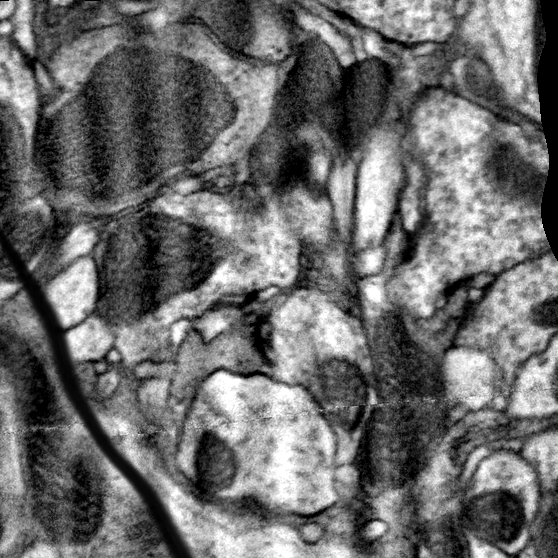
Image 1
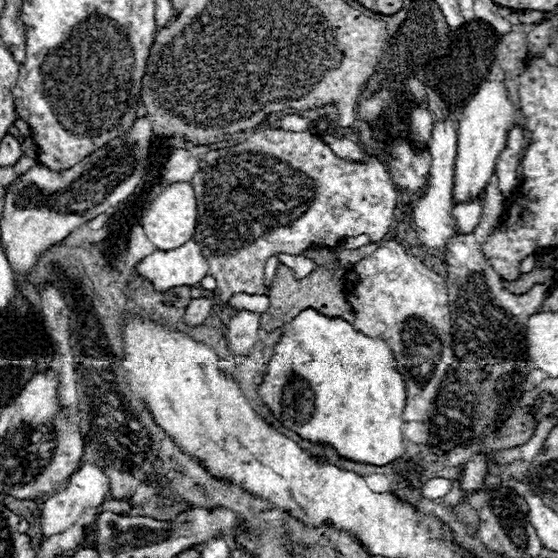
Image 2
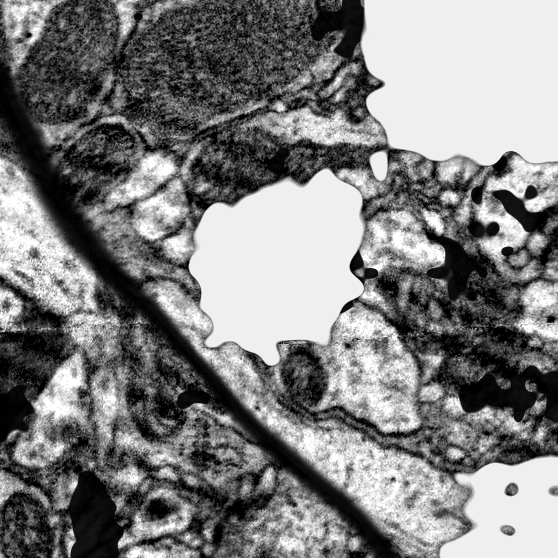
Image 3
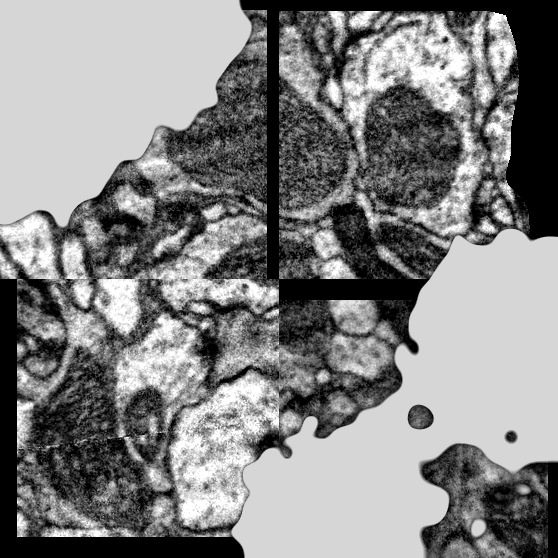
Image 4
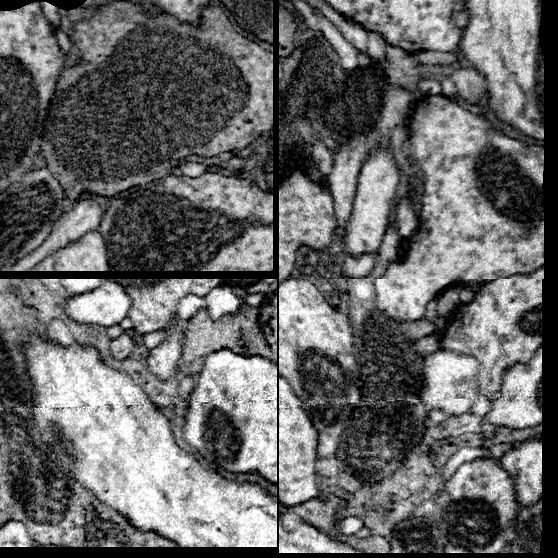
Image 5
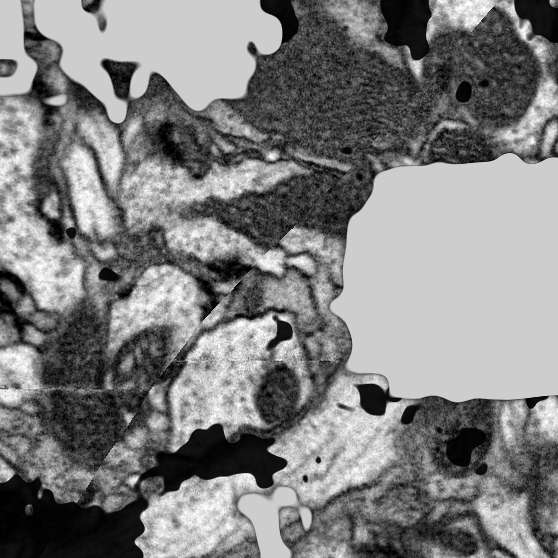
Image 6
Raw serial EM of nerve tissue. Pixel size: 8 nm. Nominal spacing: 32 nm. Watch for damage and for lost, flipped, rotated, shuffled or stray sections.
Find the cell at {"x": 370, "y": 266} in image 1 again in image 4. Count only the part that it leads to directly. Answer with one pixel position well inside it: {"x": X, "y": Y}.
{"x": 82, "y": 288}

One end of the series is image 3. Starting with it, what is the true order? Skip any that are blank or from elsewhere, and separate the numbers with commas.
3, 6, 5, 1, 2, 4

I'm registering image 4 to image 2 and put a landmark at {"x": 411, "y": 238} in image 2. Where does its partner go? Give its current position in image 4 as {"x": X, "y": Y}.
{"x": 143, "y": 309}

